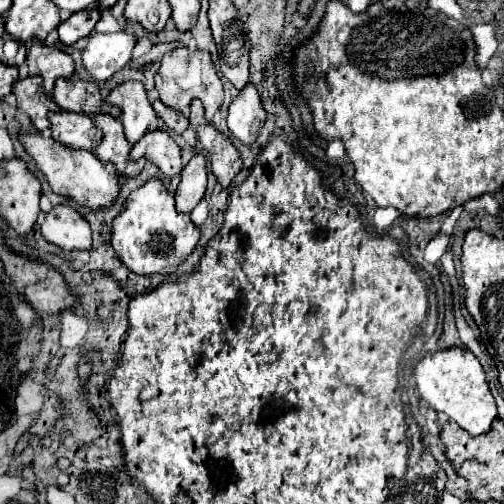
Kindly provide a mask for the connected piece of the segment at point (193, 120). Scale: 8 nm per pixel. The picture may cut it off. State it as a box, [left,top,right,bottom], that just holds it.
[190,100,242,190]

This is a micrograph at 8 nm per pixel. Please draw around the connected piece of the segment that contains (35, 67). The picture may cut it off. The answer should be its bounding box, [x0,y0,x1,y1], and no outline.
[26,40,74,96]

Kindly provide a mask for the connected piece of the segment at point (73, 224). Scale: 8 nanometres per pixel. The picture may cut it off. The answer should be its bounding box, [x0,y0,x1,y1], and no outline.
[42,206,92,250]

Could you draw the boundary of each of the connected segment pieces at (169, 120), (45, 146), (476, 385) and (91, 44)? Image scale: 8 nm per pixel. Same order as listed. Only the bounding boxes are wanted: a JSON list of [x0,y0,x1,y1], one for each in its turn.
[[152,100,188,134],[20,128,120,212],[412,346,498,436],[82,32,136,82]]

